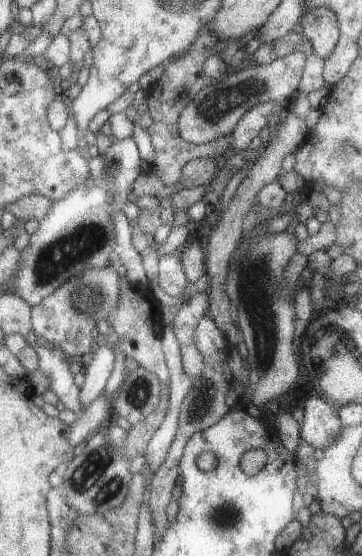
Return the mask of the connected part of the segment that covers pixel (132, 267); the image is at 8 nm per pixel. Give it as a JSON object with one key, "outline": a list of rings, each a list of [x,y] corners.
{"outline":[[[115,213],[111,217],[113,225],[115,225],[115,249],[113,255],[121,261],[121,265],[125,267],[125,279],[139,285],[139,283],[147,283],[145,271],[143,271],[143,263],[141,263],[141,255],[131,247],[131,227],[129,221],[125,219],[123,213]]]}

